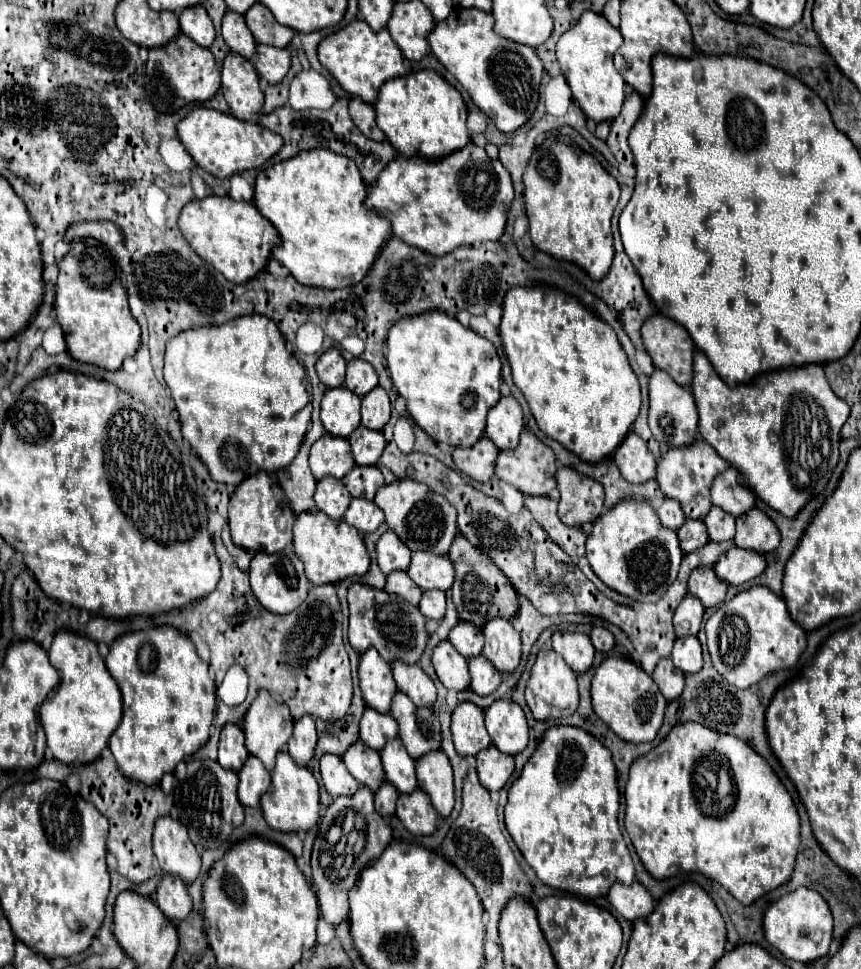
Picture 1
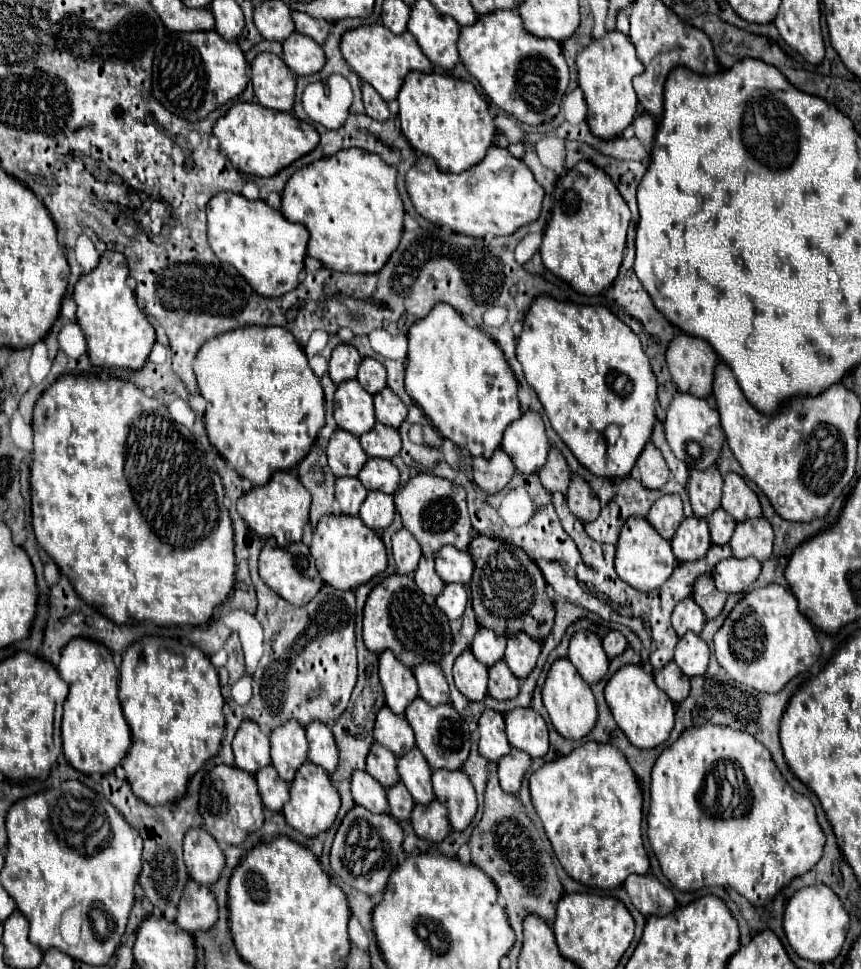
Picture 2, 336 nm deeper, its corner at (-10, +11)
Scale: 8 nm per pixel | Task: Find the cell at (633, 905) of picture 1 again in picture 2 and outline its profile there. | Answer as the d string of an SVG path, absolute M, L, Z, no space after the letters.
M632 874L626 878L624 888L634 904L644 916L666 916L674 910L676 900L668 888L664 888L654 876Z

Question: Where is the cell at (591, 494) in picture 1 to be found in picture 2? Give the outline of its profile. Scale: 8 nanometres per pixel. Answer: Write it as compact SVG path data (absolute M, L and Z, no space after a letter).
M576 474L570 478L570 486L566 492L566 502L570 512L580 518L582 522L590 522L598 516L600 512L600 504L596 494L590 490L590 484L582 478L578 478Z

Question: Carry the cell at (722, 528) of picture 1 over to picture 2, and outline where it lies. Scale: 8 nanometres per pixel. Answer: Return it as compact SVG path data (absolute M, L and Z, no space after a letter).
M718 508L714 514L710 514L708 520L708 526L710 526L710 534L712 534L712 542L714 544L728 544L732 534L734 534L734 526L736 526L736 520L726 514L726 510Z

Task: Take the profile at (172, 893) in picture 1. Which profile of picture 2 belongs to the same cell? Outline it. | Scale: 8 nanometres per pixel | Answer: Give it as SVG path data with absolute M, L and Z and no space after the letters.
M188 880L186 890L182 892L178 904L176 924L192 934L198 930L212 928L216 920L218 920L218 906L210 888L194 880Z

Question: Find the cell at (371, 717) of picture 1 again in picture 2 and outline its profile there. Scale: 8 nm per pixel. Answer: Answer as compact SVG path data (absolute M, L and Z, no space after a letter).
M382 706L374 722L374 740L396 756L402 756L414 746L414 732L404 716L398 716L388 706Z

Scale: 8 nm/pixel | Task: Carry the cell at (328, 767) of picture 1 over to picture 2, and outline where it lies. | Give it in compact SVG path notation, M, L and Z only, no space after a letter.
M354 770L354 776L350 780L352 798L356 804L364 806L366 810L374 814L382 814L388 810L386 802L386 790L364 770Z

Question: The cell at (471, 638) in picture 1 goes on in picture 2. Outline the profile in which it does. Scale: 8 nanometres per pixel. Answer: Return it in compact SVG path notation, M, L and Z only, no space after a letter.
M480 628L470 646L474 656L486 666L492 666L494 662L502 660L504 648L506 648L506 636L500 636L490 628Z

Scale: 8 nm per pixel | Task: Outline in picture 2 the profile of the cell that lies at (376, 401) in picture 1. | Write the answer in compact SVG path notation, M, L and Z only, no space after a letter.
M388 386L382 388L378 394L374 394L374 408L376 408L376 420L390 428L398 428L408 414L404 402Z

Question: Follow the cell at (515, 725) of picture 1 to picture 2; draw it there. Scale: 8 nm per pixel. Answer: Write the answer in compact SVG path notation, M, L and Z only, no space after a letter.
M514 708L506 714L506 734L510 746L524 750L530 758L542 758L548 752L548 728L534 708Z

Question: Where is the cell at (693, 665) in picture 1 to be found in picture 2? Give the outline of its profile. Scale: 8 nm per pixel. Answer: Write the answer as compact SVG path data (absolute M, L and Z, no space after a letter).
M684 634L676 644L674 662L686 676L702 676L708 668L710 650L708 644L696 634Z

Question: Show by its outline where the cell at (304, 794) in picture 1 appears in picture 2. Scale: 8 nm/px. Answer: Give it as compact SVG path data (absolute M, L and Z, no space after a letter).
M304 762L298 768L296 778L290 782L290 800L282 808L286 822L294 830L302 832L304 836L316 836L318 832L324 832L332 826L338 810L340 810L340 796L338 796L336 788L332 786L326 770L322 770L320 766L316 766L312 762Z

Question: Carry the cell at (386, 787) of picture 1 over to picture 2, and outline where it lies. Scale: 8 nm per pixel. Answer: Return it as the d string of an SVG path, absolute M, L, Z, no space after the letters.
M402 782L390 786L386 790L388 794L388 814L398 818L398 820L408 820L414 808L414 798L410 796L410 792L406 790L406 786Z

